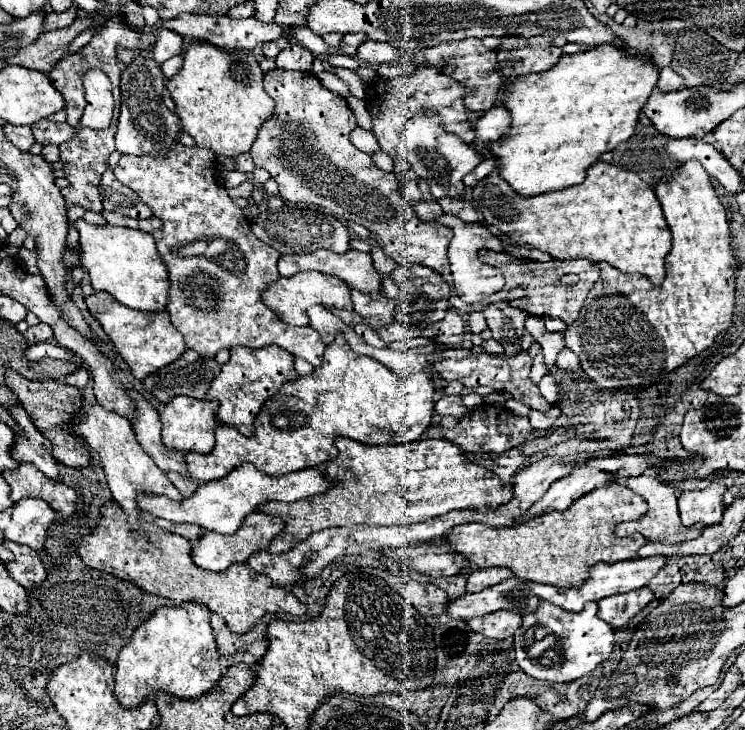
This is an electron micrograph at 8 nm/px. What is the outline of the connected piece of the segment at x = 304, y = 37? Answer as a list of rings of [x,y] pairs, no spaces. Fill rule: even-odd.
[[[295,25],[295,31],[291,31],[295,35],[295,39],[305,47],[309,49],[313,55],[319,55],[319,57],[325,57],[331,53],[331,47],[323,41],[321,35],[313,33],[309,27],[305,25]]]

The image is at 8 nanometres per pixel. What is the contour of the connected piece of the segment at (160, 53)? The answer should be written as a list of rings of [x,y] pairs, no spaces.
[[[157,29],[155,37],[155,51],[153,51],[153,57],[157,63],[163,63],[167,59],[171,59],[173,55],[181,53],[181,47],[183,47],[183,37],[171,29]]]

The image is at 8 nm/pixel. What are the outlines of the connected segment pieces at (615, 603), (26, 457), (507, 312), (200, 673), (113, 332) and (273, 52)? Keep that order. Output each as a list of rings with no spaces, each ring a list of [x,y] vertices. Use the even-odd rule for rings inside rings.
[[[649,587],[645,589],[635,589],[623,595],[613,595],[613,597],[603,597],[599,605],[599,619],[607,621],[613,629],[619,629],[629,623],[631,617],[635,617],[647,603],[653,601],[653,591]]]
[[[21,405],[7,407],[17,425],[21,427],[21,435],[17,435],[17,441],[13,443],[13,457],[17,461],[29,461],[37,469],[41,469],[47,477],[59,479],[59,463],[51,455],[51,443],[39,433],[39,429],[29,421],[29,415]]]
[[[497,301],[487,305],[481,313],[487,319],[487,327],[491,329],[493,339],[497,339],[503,345],[505,355],[513,355],[521,351],[519,341],[521,335],[525,333],[523,329],[523,323],[527,319],[525,311],[511,307],[507,301]]]
[[[187,601],[185,605],[155,609],[151,617],[135,629],[115,663],[115,697],[127,709],[137,707],[145,699],[153,699],[157,691],[183,699],[197,697],[209,691],[221,675],[209,609],[197,601]],[[183,683],[187,683],[187,693],[181,691]]]
[[[95,291],[85,297],[85,303],[137,379],[145,379],[149,373],[173,363],[185,351],[185,339],[177,329],[173,329],[167,311],[133,311],[105,291]]]
[[[277,39],[277,41],[269,41],[269,43],[261,45],[261,49],[263,49],[263,55],[265,55],[265,57],[275,59],[275,57],[277,57],[289,43],[291,43],[289,39]]]

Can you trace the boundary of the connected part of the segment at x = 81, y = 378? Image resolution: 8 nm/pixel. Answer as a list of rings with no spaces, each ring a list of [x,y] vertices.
[[[75,371],[75,373],[71,373],[71,375],[65,377],[65,383],[73,385],[73,387],[77,387],[77,389],[83,389],[83,387],[87,385],[87,381],[89,381],[87,371]]]

